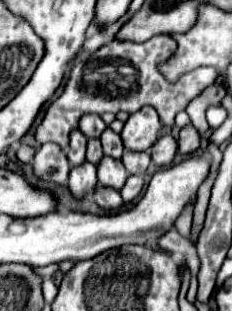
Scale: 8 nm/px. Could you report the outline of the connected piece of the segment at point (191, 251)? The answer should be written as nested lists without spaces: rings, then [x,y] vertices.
[[[169,230],[158,239],[157,243],[162,250],[170,255],[178,254],[178,257],[181,256],[187,266],[189,266],[192,277],[198,275],[200,260],[197,255],[196,247],[192,245],[189,240],[182,237],[177,230]]]

